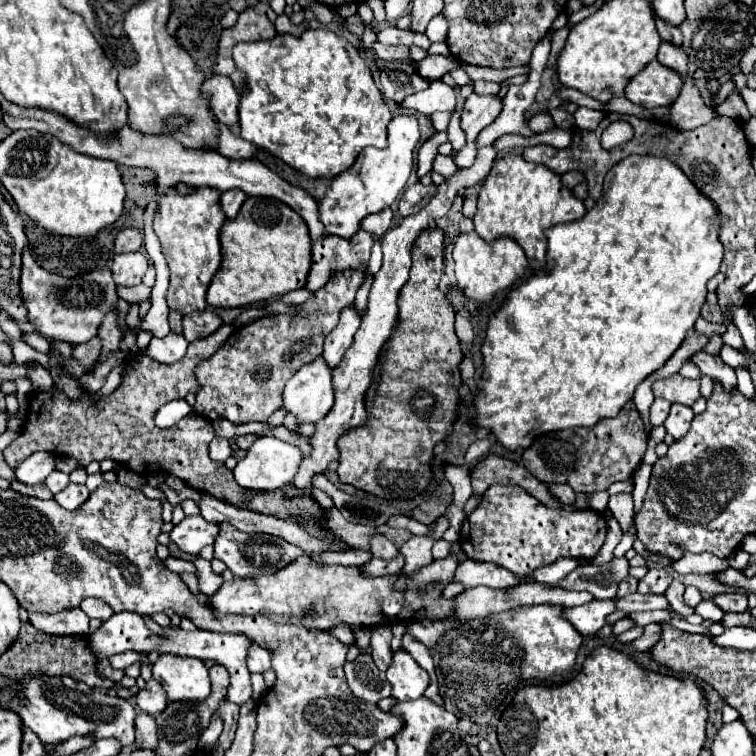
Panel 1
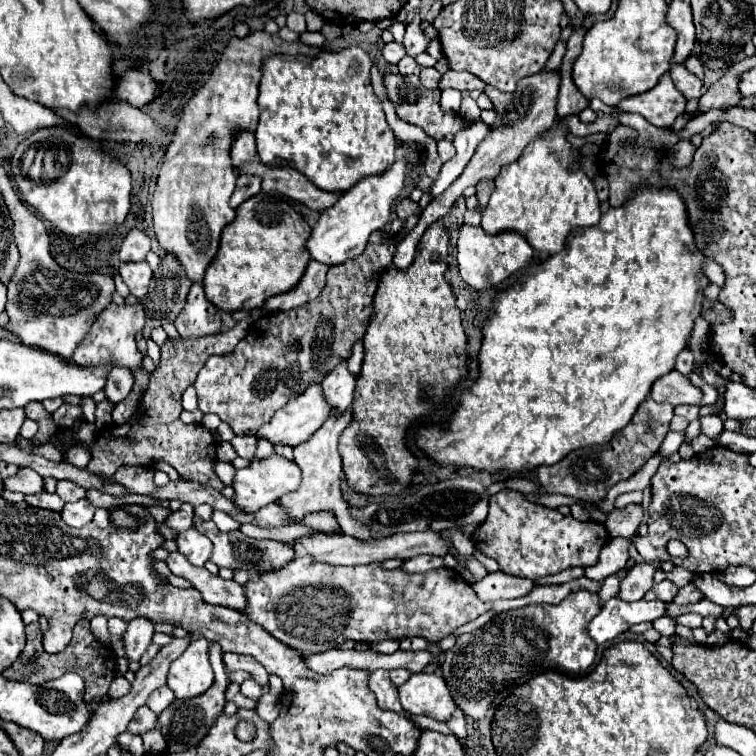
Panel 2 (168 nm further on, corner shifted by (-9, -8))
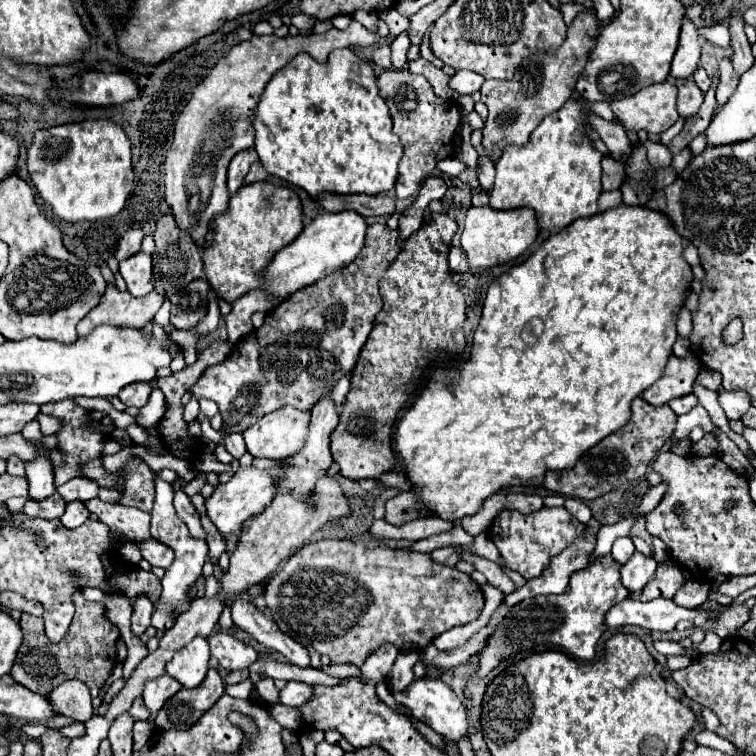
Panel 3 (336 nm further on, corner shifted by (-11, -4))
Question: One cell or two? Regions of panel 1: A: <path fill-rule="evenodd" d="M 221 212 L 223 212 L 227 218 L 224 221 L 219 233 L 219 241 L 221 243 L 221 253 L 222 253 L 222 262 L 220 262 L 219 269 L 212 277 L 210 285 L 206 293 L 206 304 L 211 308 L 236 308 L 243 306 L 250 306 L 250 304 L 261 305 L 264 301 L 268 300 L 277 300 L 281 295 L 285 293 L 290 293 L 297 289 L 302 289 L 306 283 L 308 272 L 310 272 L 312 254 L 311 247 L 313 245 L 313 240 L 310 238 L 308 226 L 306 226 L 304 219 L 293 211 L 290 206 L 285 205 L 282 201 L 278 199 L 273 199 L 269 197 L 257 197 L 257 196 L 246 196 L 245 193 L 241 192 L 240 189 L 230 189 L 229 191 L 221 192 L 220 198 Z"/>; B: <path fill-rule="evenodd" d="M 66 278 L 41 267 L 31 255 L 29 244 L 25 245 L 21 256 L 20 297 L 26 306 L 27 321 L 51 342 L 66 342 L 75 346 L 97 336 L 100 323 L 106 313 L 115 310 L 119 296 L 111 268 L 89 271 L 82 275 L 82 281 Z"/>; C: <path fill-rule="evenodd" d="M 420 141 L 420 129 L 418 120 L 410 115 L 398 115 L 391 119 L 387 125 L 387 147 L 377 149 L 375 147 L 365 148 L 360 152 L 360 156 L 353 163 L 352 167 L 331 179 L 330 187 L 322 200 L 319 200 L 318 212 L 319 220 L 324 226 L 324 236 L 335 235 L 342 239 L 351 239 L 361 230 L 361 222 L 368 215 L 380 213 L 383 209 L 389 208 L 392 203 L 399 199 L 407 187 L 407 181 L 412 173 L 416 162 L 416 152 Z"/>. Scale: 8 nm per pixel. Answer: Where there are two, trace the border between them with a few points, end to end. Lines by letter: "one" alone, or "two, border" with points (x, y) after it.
A: two, border (246, 196), (234, 218), (227, 220)
B: one
C: one

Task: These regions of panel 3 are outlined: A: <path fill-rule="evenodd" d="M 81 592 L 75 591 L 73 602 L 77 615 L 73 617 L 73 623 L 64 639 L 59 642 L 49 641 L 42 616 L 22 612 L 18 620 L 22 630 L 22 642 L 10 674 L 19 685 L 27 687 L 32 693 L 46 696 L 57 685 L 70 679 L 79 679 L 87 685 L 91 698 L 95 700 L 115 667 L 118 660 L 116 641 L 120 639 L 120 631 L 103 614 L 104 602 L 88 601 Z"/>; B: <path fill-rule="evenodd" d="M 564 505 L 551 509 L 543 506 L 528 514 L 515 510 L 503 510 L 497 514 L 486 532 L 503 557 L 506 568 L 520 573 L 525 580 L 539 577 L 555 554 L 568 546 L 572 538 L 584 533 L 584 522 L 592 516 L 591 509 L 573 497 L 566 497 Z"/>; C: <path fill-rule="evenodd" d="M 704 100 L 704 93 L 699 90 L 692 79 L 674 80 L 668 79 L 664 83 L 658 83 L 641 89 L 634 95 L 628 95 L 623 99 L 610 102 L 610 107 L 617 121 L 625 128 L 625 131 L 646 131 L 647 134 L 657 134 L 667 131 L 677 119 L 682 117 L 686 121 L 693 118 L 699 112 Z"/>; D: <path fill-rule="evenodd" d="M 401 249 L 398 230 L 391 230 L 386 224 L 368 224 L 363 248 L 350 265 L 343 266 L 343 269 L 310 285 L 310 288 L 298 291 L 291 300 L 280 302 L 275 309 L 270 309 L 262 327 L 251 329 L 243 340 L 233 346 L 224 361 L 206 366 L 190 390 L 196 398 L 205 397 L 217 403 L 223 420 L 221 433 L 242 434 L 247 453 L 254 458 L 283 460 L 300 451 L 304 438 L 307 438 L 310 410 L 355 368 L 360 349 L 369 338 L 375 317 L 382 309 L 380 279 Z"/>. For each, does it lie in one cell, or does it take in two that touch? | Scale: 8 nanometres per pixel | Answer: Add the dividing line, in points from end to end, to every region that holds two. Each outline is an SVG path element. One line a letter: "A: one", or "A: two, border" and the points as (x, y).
A: one
B: two, border (563, 507), (573, 516), (583, 524)
C: two, border (673, 81), (677, 89), (675, 112), (679, 117)
D: two, border (309, 411), (303, 411), (286, 405), (264, 415), (241, 433)

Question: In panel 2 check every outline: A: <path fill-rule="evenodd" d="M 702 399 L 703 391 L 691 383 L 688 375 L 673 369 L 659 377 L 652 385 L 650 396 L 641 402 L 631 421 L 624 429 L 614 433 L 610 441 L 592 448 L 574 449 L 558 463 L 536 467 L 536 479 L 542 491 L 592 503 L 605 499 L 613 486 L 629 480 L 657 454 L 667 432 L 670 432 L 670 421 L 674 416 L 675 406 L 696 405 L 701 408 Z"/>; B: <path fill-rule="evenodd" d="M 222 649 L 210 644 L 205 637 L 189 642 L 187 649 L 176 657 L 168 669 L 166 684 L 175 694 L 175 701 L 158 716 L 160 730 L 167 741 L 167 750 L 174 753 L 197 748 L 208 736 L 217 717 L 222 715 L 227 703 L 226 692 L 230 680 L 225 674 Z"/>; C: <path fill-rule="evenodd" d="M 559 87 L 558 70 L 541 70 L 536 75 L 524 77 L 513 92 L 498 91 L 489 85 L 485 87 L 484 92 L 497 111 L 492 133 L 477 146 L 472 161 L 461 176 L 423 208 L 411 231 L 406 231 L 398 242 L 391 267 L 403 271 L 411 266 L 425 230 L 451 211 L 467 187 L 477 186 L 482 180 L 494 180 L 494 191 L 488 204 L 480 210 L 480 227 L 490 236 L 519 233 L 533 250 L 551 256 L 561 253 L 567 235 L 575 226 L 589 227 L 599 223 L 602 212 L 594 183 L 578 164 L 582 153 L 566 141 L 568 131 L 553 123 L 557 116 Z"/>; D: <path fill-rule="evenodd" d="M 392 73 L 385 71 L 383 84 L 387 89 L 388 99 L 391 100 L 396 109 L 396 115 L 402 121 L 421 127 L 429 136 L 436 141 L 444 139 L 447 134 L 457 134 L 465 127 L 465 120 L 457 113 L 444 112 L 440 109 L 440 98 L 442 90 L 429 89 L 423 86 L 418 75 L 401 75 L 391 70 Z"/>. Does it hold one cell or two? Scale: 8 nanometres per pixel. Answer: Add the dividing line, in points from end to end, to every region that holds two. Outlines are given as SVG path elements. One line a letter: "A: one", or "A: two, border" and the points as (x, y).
A: two, border (648, 397), (656, 402), (667, 402), (673, 408)
B: two, border (211, 645), (208, 658), (213, 674), (212, 684), (197, 696), (176, 699)
C: two, border (554, 126), (547, 128), (539, 134), (515, 160), (506, 164), (496, 174), (494, 180)
D: one

